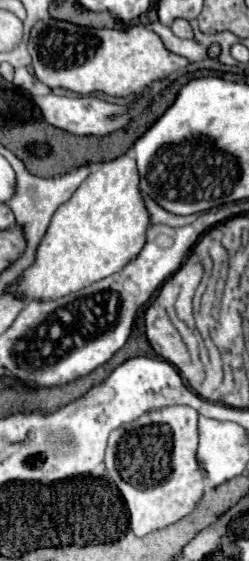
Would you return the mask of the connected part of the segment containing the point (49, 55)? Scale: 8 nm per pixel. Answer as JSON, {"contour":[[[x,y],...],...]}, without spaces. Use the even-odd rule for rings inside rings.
{"contour":[[[58,19],[38,21],[28,35],[28,53],[36,77],[48,87],[64,87],[76,93],[102,91],[114,97],[126,97],[142,91],[150,81],[168,77],[186,67],[186,59],[170,53],[160,37],[144,25],[126,29],[86,29]]]}

